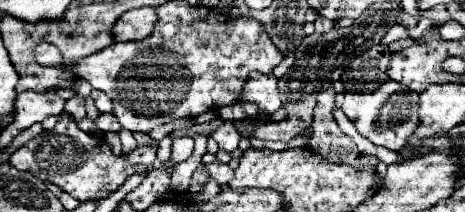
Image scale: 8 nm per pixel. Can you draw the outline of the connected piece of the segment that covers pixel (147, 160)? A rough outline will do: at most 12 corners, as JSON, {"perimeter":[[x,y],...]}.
{"perimeter":[[158,142],[140,146],[128,154],[130,162],[152,166],[156,160]]}

